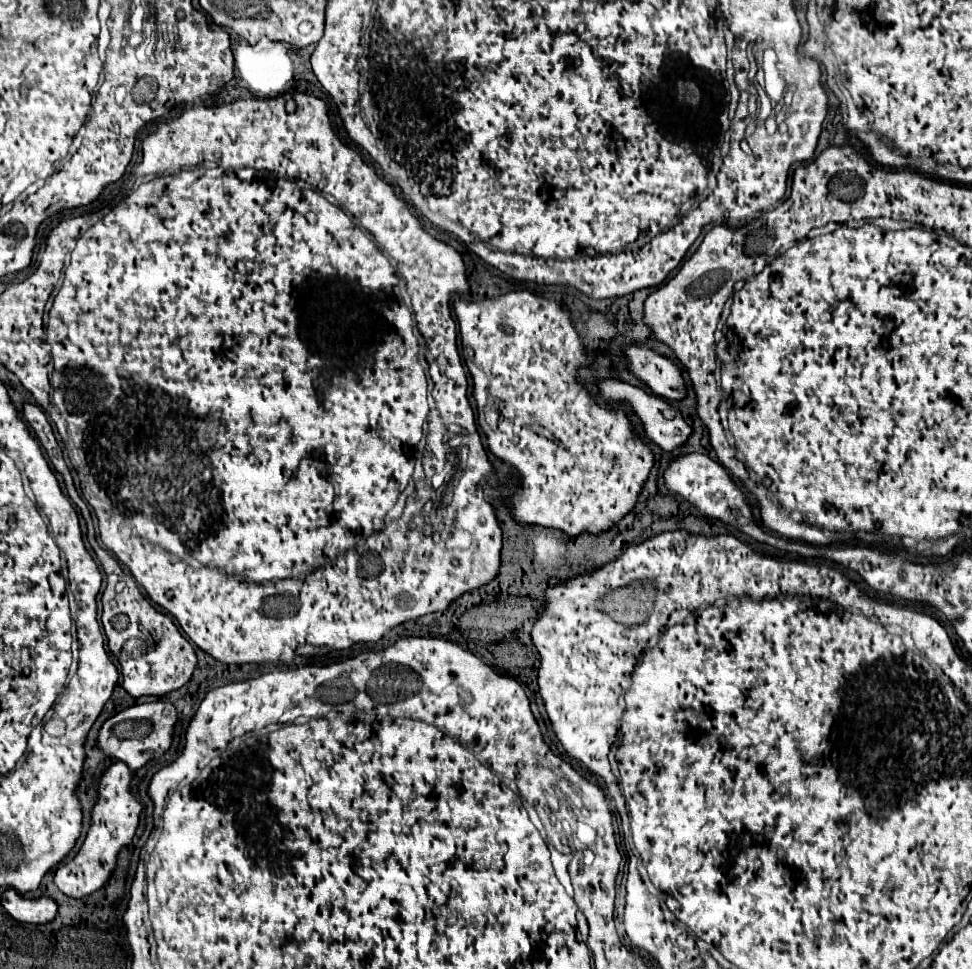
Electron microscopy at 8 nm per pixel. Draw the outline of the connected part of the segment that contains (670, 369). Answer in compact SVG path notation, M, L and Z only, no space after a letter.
M629 346L623 354L629 362L629 370L639 376L657 396L667 400L683 400L687 396L683 370L675 362L639 346Z

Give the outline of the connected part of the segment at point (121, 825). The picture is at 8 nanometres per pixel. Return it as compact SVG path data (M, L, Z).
M115 762L101 776L99 800L95 802L93 812L91 812L91 828L87 832L87 838L79 854L71 862L57 866L55 870L55 884L65 896L79 900L83 896L89 896L97 888L101 888L115 872L119 850L131 844L135 830L139 826L139 816L141 816L141 804L131 794L131 778L133 778L133 770L125 762Z

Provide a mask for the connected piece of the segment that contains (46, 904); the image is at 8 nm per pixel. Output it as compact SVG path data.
M9 888L1 894L3 908L15 918L17 922L25 924L47 924L57 914L57 904L51 898L25 898L17 890Z

